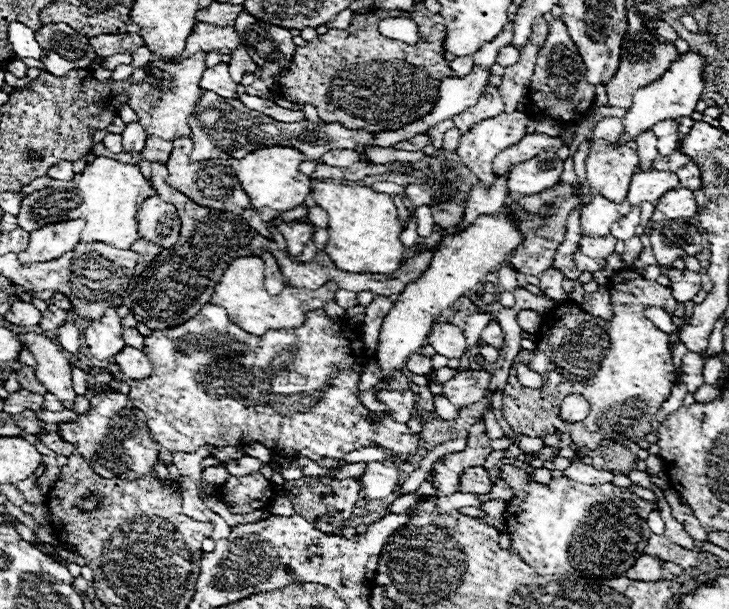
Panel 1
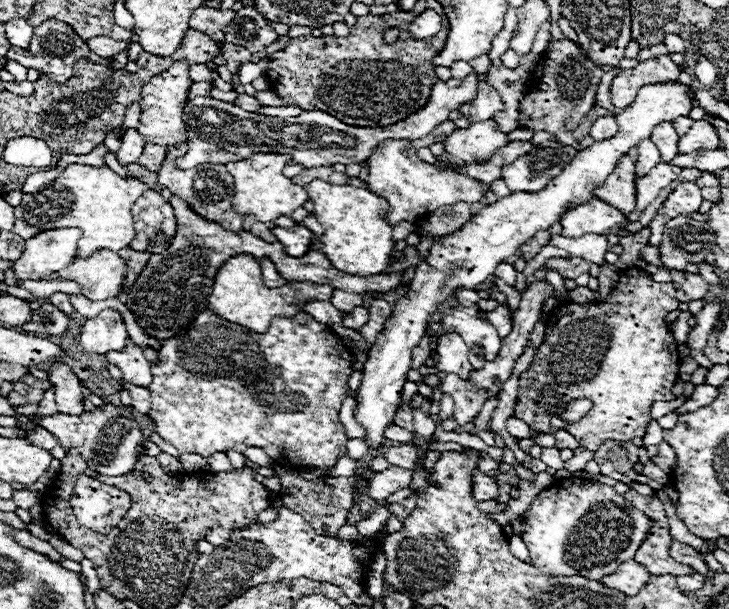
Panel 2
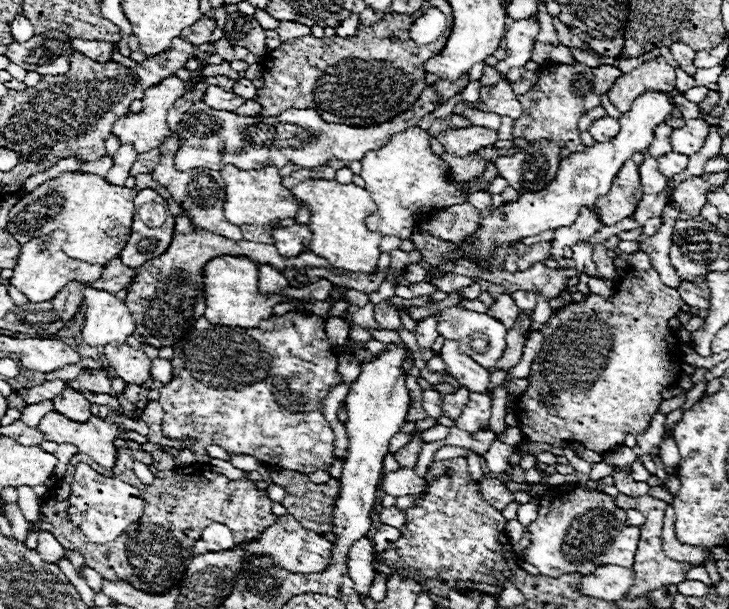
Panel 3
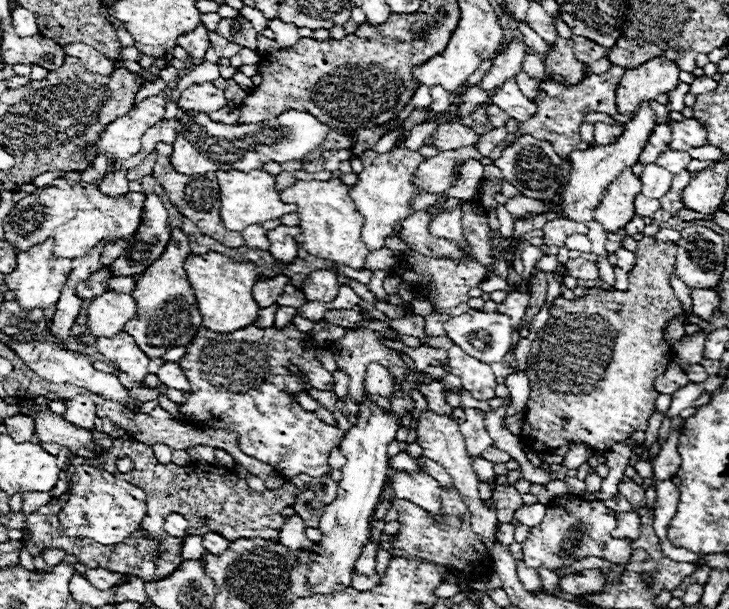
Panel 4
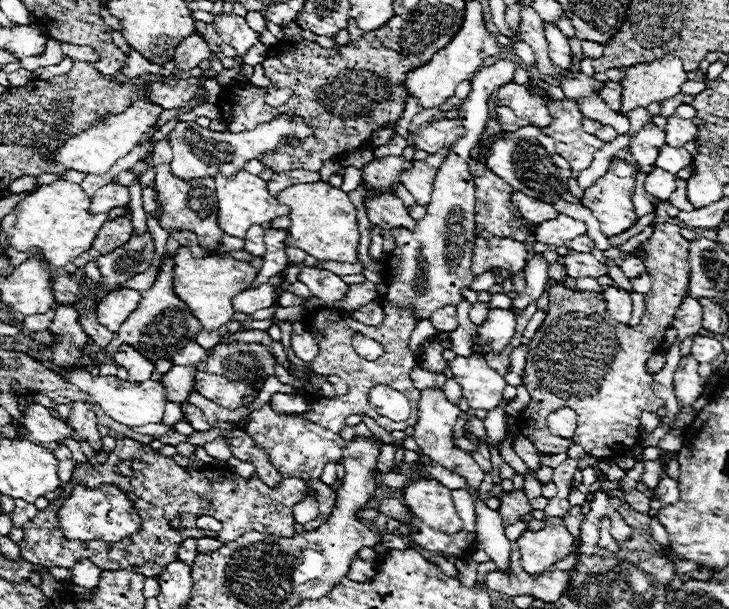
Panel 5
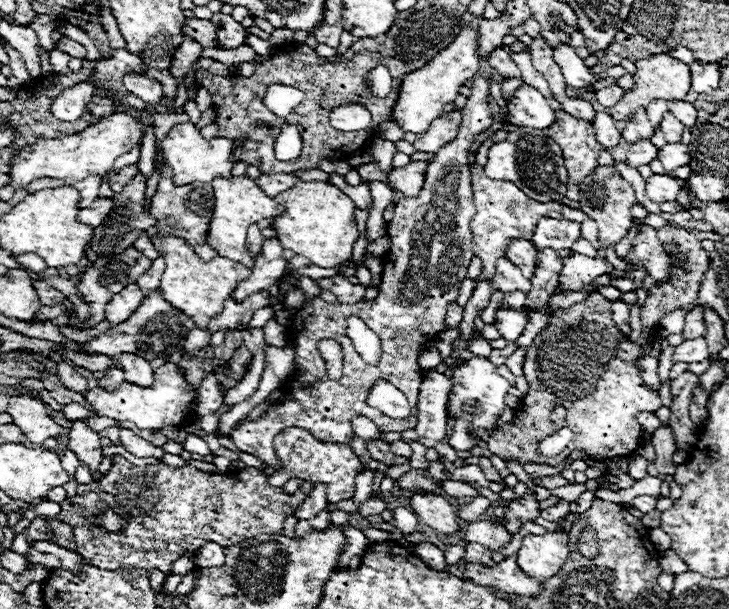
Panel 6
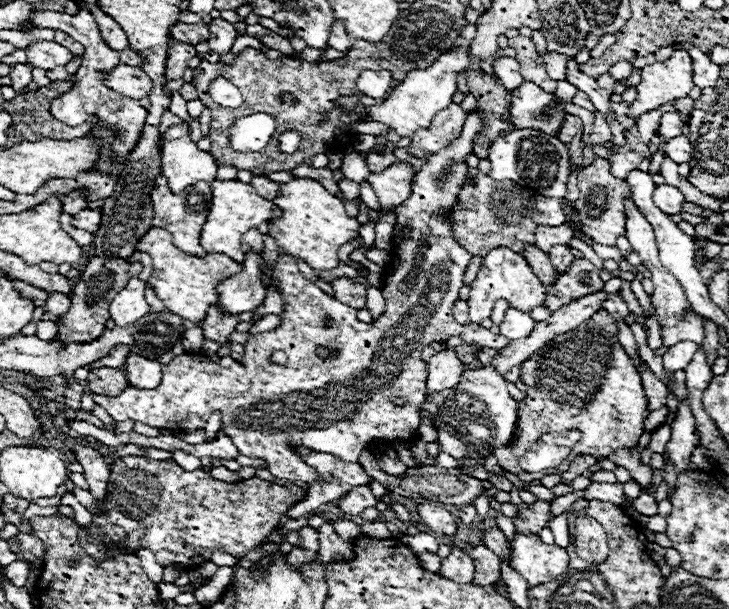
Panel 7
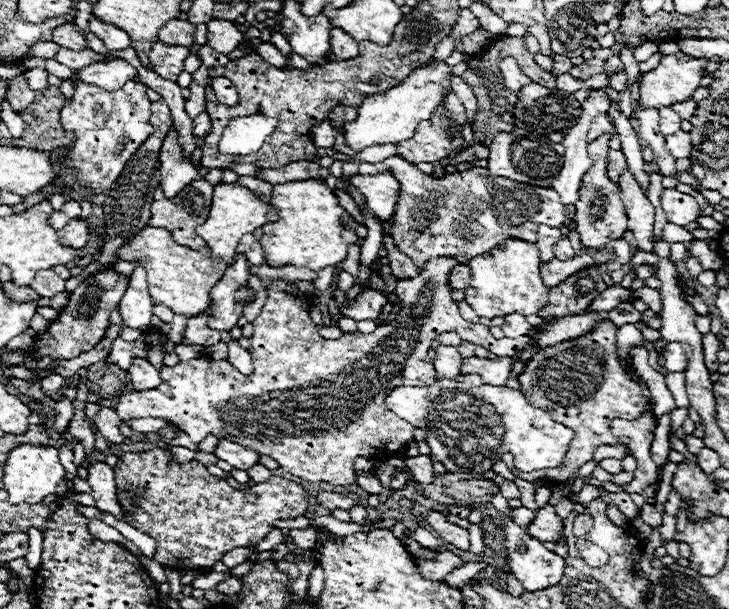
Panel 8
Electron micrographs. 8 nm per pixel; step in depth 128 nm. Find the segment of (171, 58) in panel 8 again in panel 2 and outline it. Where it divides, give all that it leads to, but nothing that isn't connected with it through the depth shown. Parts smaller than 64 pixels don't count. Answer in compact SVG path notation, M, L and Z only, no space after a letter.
M200 6L198 10L194 10L194 18L190 18L188 26L204 32L212 40L222 42L224 40L224 26L228 26L232 18L234 18L232 10L214 10L214 8Z

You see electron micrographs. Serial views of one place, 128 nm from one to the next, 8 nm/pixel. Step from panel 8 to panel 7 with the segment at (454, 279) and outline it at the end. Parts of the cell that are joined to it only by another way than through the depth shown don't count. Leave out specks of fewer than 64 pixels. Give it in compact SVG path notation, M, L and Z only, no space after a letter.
M474 256L466 269L464 274L463 282L465 285L470 285L476 278L477 272L480 268L480 264L482 264L482 258L478 258L478 256Z

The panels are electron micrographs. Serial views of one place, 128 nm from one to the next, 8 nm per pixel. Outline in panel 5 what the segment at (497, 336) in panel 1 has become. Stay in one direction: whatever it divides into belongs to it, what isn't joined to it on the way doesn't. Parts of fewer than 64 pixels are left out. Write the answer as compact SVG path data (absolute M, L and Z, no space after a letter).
M534 254L530 262L526 264L526 290L520 292L514 300L512 306L518 310L524 310L528 304L538 300L544 292L544 286L548 284L548 260L542 254Z

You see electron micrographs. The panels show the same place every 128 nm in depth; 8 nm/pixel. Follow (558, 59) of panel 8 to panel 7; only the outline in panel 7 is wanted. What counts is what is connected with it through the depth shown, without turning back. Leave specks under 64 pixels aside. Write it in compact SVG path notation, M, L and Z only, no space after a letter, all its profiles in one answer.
M548 52L546 56L542 56L542 60L546 64L546 72L550 74L550 78L554 78L554 80L564 80L566 78L566 62L568 62L568 58L564 54Z

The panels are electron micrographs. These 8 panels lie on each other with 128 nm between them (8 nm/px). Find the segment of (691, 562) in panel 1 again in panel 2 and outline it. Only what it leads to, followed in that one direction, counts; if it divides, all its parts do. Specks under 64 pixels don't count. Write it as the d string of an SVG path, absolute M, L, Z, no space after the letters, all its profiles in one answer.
M628 490L624 494L624 498L628 502L632 502L634 506L638 506L638 510L642 510L650 518L650 528L648 528L646 538L644 538L642 546L638 548L638 554L634 560L638 564L642 564L644 568L648 568L648 572L652 576L664 576L664 574L686 576L686 574L694 572L690 566L676 562L668 554L672 536L666 532L668 518L666 518L664 504L656 496L640 496L636 490Z

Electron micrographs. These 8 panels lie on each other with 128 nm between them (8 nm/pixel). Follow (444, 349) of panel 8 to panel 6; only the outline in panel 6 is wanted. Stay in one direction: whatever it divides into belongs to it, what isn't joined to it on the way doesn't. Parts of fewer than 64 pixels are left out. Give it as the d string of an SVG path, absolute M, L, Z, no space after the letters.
M428 370L418 396L418 442L426 448L436 446L446 436L446 404L452 390L452 380L436 370Z

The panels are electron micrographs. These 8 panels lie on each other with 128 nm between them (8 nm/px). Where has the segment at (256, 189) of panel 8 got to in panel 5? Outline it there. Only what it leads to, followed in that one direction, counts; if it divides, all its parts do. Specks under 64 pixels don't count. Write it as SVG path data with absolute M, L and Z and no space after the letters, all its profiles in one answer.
M288 170L288 172L278 172L272 176L270 182L266 182L268 186L268 192L272 196L280 194L282 190L286 190L288 186L294 186L294 184L312 184L312 182L318 182L320 180L320 174L318 172L308 172L308 170Z

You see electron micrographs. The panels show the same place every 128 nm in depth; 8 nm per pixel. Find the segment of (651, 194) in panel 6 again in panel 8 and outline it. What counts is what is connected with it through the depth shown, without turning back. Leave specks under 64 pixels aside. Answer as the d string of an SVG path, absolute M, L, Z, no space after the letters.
M664 188L660 202L662 202L662 210L664 210L668 222L672 222L672 224L686 226L700 216L696 198L690 194L678 192L676 188Z

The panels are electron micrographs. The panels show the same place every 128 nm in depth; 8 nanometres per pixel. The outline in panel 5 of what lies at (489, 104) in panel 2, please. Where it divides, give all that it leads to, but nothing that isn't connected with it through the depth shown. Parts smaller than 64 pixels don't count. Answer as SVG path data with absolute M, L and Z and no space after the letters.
M514 82L502 86L496 92L496 102L500 106L508 106L518 118L528 120L534 126L544 128L544 126L550 126L550 122L552 122L552 116L546 108L544 98L532 94L526 86L520 86Z

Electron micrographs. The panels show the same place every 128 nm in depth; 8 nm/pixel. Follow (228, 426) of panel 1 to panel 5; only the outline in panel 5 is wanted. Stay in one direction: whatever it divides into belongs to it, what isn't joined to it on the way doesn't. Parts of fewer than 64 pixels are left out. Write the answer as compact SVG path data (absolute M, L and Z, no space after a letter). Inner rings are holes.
M218 344L212 348L210 356L198 364L196 392L204 398L236 410L250 404L256 398L254 388L262 384L266 376L274 376L274 358L262 344ZM270 404L258 412L252 412L248 418L250 424L246 426L246 432L254 438L256 446L262 446L262 450L270 454L270 462L274 462L282 478L320 478L328 462L342 460L346 442L338 434L314 422L308 422L296 414L276 414Z

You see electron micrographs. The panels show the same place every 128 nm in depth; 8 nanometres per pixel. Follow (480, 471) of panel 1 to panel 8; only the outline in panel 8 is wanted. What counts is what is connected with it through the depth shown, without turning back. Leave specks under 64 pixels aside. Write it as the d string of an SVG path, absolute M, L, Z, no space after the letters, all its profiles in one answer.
M550 504L542 506L536 512L534 522L528 526L528 534L538 538L540 542L560 542L560 540L566 540L562 530L564 530L562 520L558 518L558 514L554 512L554 508Z

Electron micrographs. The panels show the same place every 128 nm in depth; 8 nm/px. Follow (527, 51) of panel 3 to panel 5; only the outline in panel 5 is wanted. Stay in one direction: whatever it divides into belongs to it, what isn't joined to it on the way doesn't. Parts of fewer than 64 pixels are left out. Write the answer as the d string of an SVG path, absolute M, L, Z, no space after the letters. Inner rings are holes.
M498 60L490 68L484 66L478 70L478 74L474 74L470 94L466 96L466 100L462 100L462 108L460 108L460 122L466 128L466 134L458 138L454 146L450 146L450 152L434 178L432 200L430 204L426 204L424 218L416 220L414 230L406 230L406 228L390 230L396 240L396 248L390 252L392 262L386 262L388 292L380 300L384 310L384 322L380 326L366 326L358 322L352 314L326 308L326 306L316 308L304 322L314 334L314 340L318 344L318 356L314 358L312 368L318 374L338 374L340 378L346 380L348 392L336 398L326 398L326 396L312 398L310 410L304 412L302 418L316 422L322 428L328 428L336 434L340 434L340 430L346 426L344 420L350 414L366 414L374 418L378 426L382 426L388 432L406 430L408 426L416 424L416 408L420 400L420 390L414 388L410 380L410 372L416 366L416 358L408 348L410 332L416 328L420 320L430 320L432 314L440 310L442 306L462 302L460 288L470 288L470 282L474 280L470 266L472 266L472 254L474 254L474 242L476 242L476 234L474 234L476 198L474 198L474 180L468 172L468 158L470 158L470 150L478 144L478 138L486 128L486 122L490 120L490 110L486 106L488 98L500 86L504 86L506 82L512 82L514 72L516 72L516 64L512 60ZM354 332L362 332L364 336L378 340L384 346L384 356L374 362L368 362L362 356L358 356L350 342ZM376 384L388 384L410 400L412 414L406 422L394 422L386 416L376 414L376 410L370 408L368 392Z

